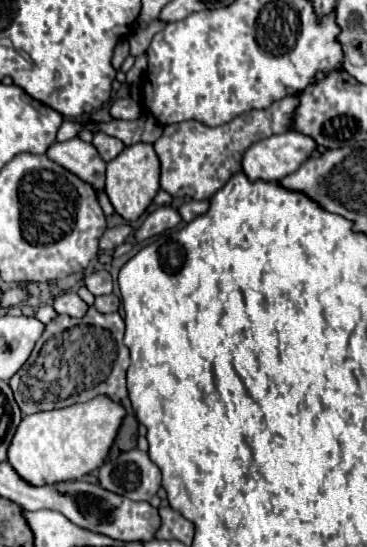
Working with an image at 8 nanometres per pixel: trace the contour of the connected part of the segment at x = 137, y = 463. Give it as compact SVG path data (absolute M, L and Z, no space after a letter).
M135 448L135 450L123 452L115 460L107 460L99 468L99 484L105 490L111 490L111 492L121 494L121 496L127 496L131 500L151 500L151 496L155 496L159 486L161 486L161 470L151 462L151 458L145 452Z

